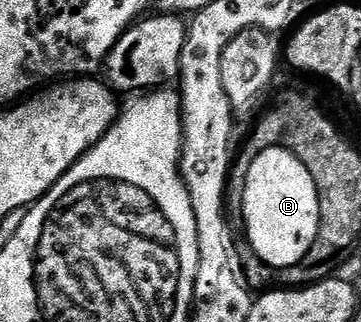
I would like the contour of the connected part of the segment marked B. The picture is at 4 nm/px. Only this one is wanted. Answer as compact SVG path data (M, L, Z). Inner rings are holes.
M271 146L269 150L261 150L260 155L250 164L248 175L244 177L244 226L248 229L248 242L252 250L268 266L276 270L284 270L287 266L296 266L307 259L312 250L314 240L318 236L320 227L320 201L318 192L314 188L314 180L298 160L298 156L285 150L283 146Z

